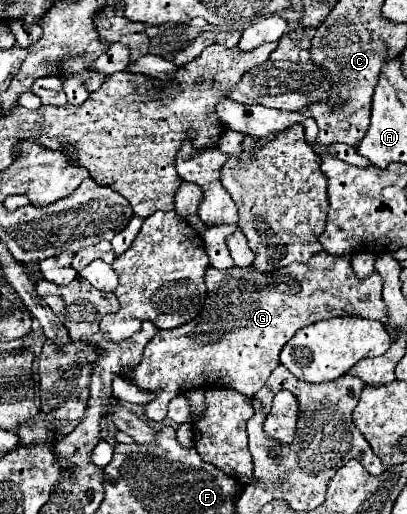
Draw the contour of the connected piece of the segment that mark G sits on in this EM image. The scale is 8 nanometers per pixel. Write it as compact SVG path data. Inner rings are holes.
M319 252L309 260L309 264L289 264L269 276L261 276L253 272L253 268L231 268L217 270L209 268L205 276L207 284L207 300L201 314L173 330L159 330L153 340L145 346L141 364L129 372L127 380L155 392L155 400L145 406L145 414L151 416L153 422L161 422L167 418L167 404L173 396L189 392L193 388L233 388L245 396L255 396L255 392L265 384L269 374L279 366L281 348L295 336L297 330L315 324L333 316L361 316L369 320L379 320L383 324L389 322L387 304L381 298L381 276L373 272L373 276L365 280L357 280L347 256L329 256L327 252Z

